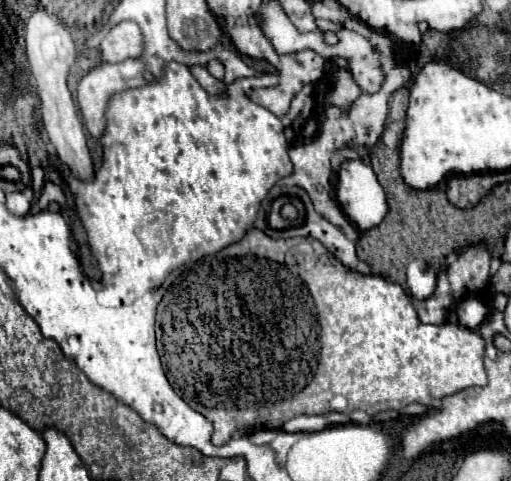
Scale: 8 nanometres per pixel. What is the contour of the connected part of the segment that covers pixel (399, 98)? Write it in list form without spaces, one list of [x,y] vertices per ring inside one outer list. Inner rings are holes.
[[[399,88],[389,102],[389,120],[403,120],[405,110],[407,110],[407,100],[409,100],[409,88]]]

